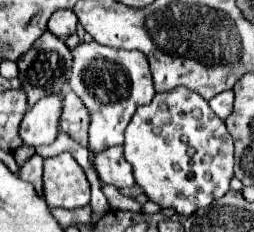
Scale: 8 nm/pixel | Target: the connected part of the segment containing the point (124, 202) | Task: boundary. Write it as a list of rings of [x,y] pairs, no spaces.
[[[102,183],[102,191],[110,203],[112,209],[120,209],[120,211],[140,211],[140,203],[128,195],[122,195],[120,189]]]

